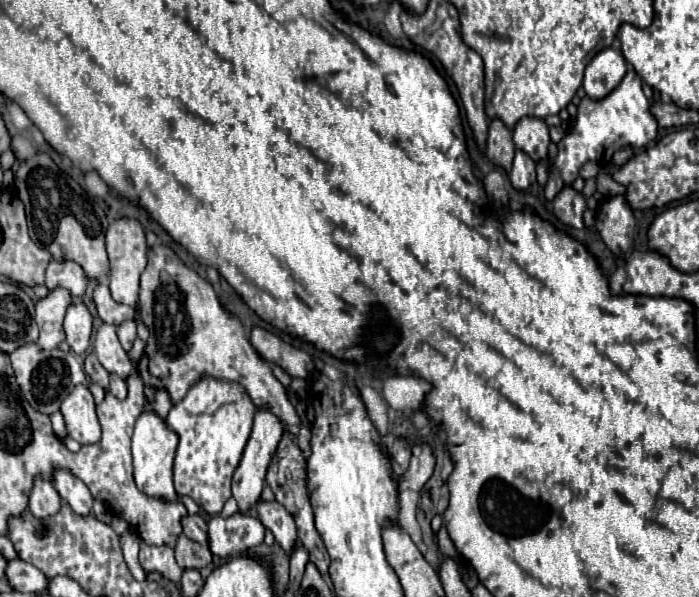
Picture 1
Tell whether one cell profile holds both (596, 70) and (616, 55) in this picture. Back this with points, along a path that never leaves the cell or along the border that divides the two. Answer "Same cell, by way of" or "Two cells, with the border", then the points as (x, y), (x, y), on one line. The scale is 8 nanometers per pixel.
Same cell, by way of (604, 60)

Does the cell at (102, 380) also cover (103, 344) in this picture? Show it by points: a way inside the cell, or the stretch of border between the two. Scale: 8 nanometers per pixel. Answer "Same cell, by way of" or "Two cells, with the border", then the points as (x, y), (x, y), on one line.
Two cells, with the border (91, 349), (95, 352), (95, 355), (98, 357), (100, 364), (102, 364), (102, 366), (111, 374)

